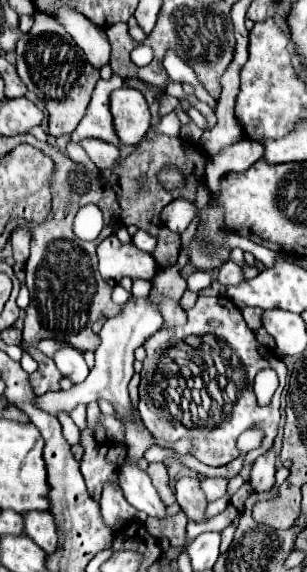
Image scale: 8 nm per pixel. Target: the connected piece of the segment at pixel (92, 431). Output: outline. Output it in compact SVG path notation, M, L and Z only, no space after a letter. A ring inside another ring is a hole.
M98 402L88 404L86 428L80 432L80 446L84 448L84 456L80 460L80 472L86 480L86 488L92 498L100 498L106 482L118 484L118 468L106 460L112 440L108 440L100 418L102 412Z

